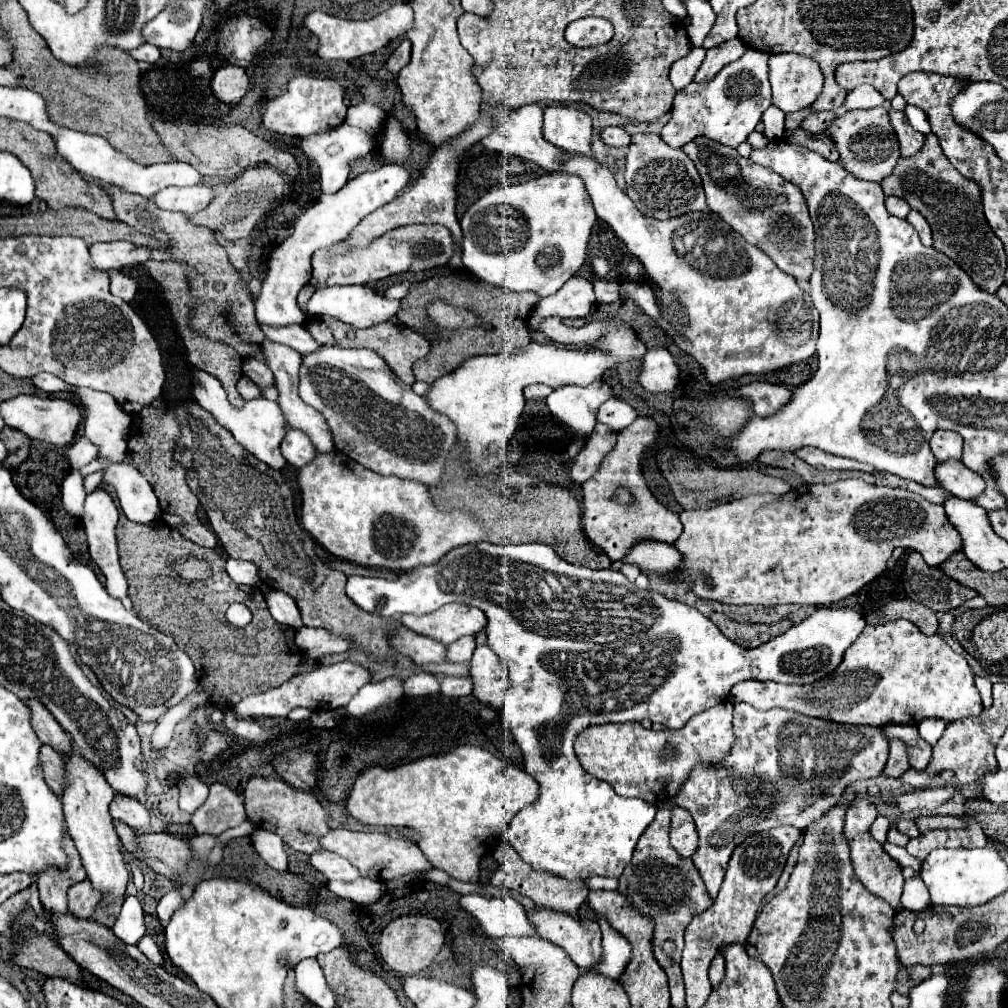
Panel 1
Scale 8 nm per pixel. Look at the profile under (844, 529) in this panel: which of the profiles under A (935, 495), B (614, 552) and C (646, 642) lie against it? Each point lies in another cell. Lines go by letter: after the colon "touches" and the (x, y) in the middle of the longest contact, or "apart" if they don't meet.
A: touches (922, 497)
B: touches (682, 527)
C: touches (826, 606)

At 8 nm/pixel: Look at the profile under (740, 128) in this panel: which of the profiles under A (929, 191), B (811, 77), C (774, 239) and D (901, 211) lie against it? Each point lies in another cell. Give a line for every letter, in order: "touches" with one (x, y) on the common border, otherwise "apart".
A: apart
B: touches (768, 80)
C: touches (709, 139)
D: apart

